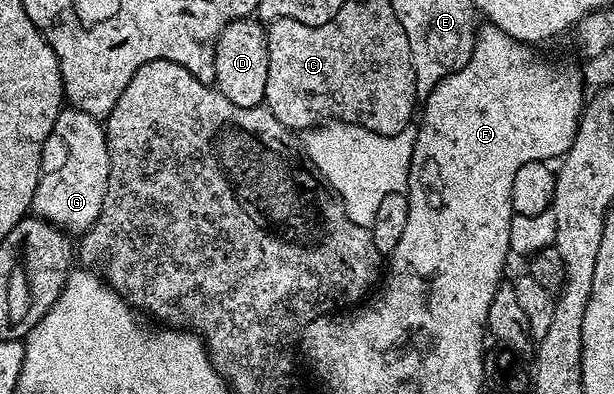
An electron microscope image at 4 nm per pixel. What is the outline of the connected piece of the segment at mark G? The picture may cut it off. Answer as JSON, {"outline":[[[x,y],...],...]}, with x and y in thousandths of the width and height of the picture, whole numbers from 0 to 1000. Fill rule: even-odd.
{"outline":[[[101,274],[86,317],[86,340],[99,348],[107,401],[88,431],[75,429],[57,477],[52,541],[85,574],[130,599],[161,558],[168,497],[174,497],[178,398],[169,317],[142,284]]]}

